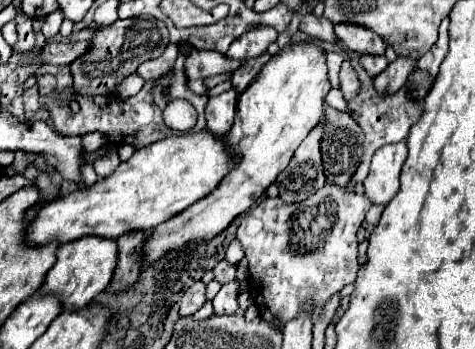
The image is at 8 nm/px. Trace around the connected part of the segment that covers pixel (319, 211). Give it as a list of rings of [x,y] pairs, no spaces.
[[[325,183],[323,189],[313,193],[313,197],[297,201],[297,205],[285,205],[281,197],[265,197],[243,217],[237,229],[237,239],[241,241],[245,257],[249,261],[249,293],[255,299],[259,315],[265,317],[265,321],[269,321],[273,327],[277,327],[277,331],[281,331],[281,325],[285,325],[285,321],[297,317],[297,313],[301,313],[305,305],[311,305],[309,315],[315,323],[317,319],[321,319],[327,299],[355,281],[359,269],[357,231],[369,207],[371,203],[363,195],[357,195],[333,183]]]

